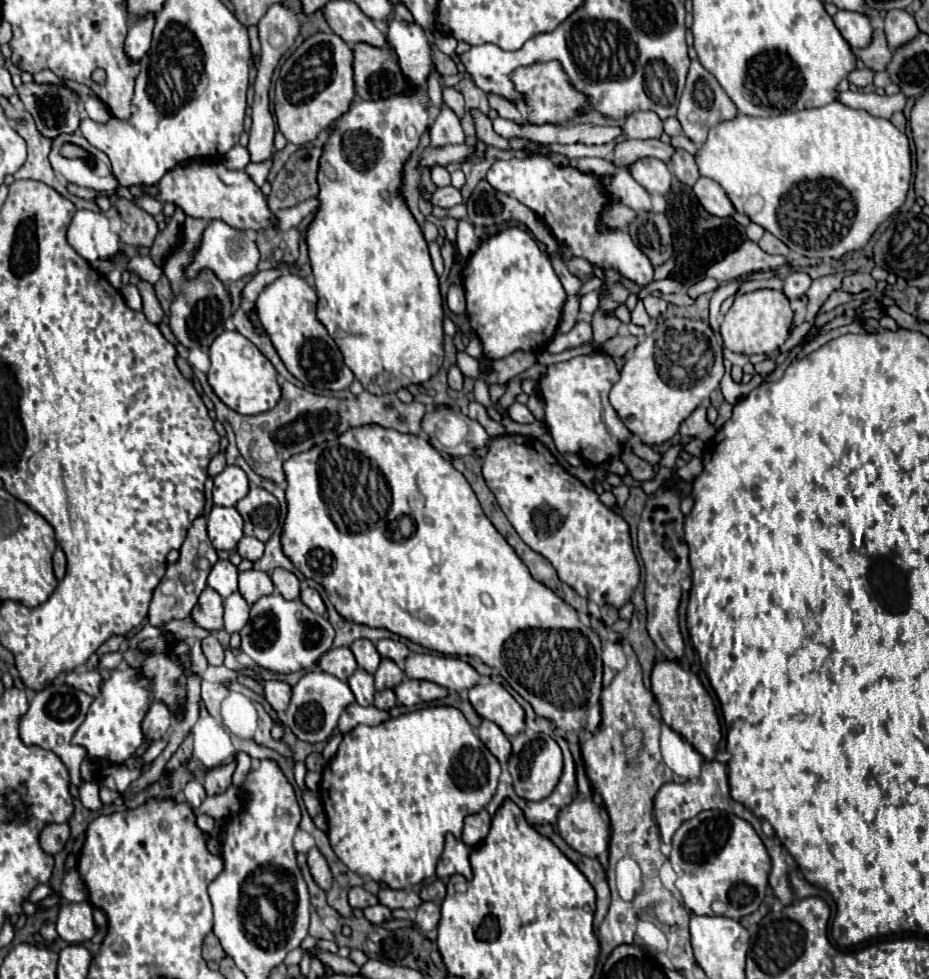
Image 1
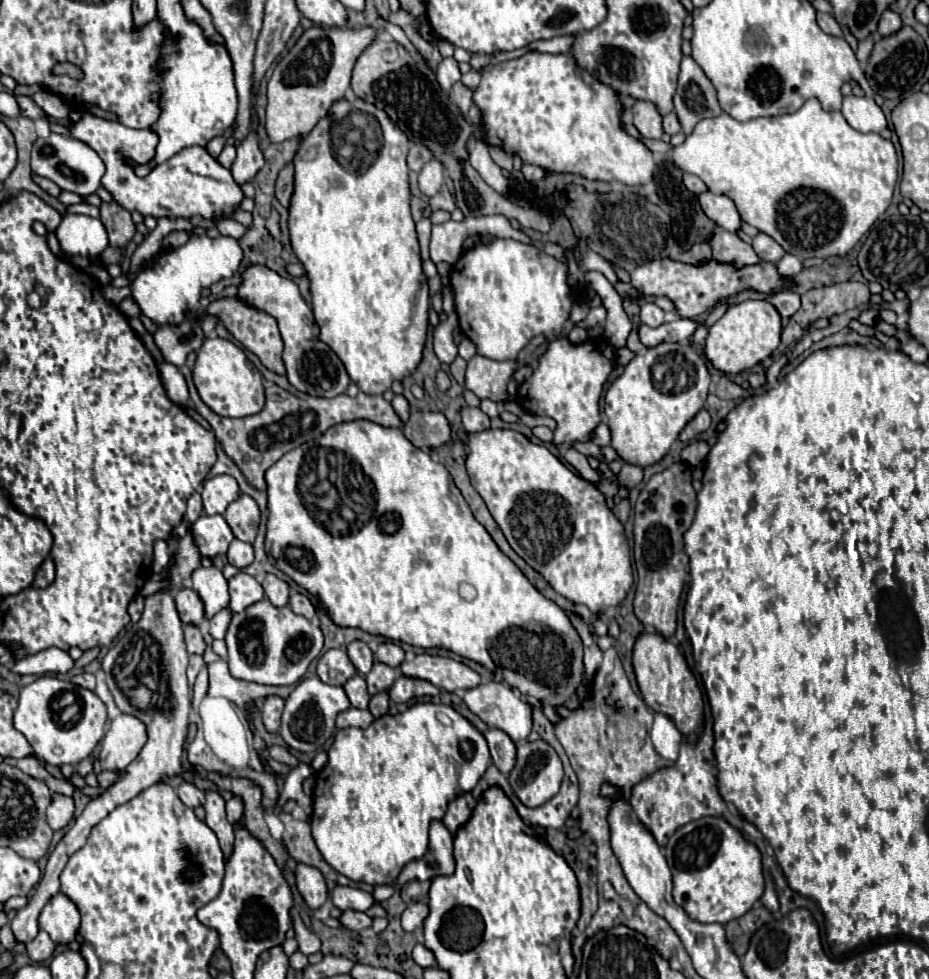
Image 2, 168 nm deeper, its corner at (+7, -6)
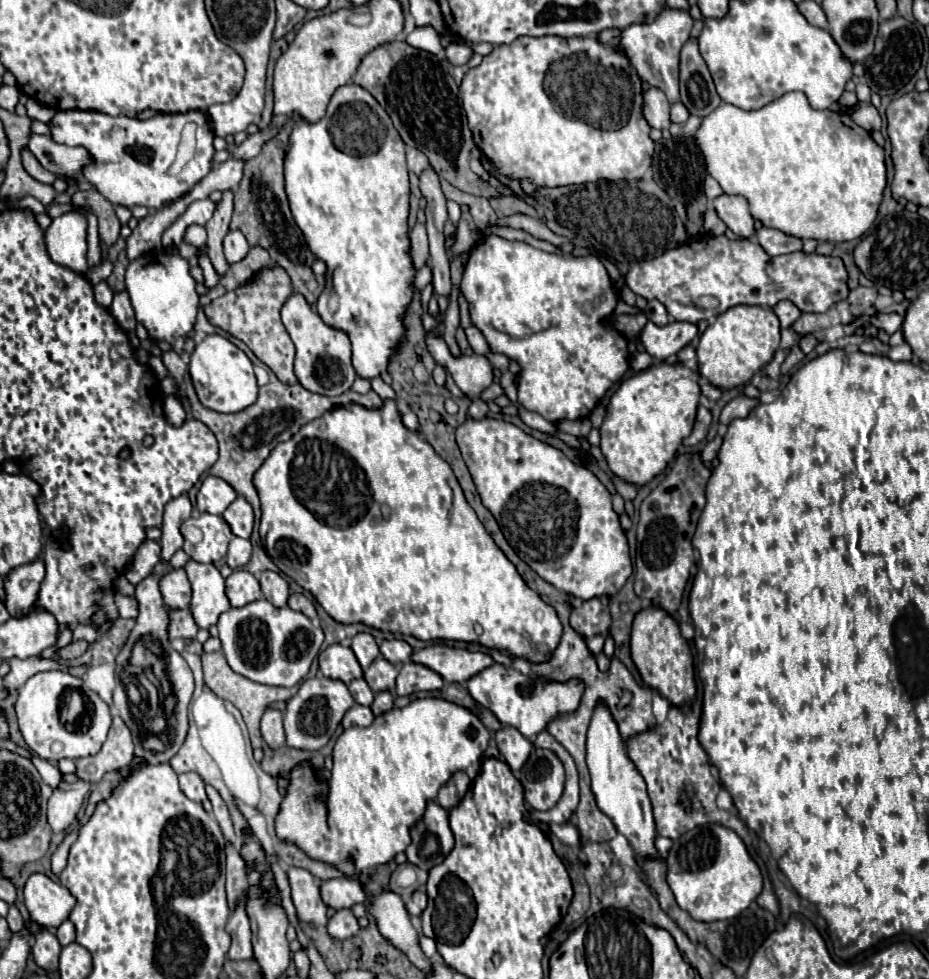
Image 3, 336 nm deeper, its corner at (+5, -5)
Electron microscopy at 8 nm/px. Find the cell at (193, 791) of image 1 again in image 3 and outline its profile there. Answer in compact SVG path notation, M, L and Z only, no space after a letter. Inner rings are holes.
M190 771L190 773L182 773L180 775L180 791L192 799L192 801L198 801L202 803L206 799L206 791L204 791L204 781L198 773Z

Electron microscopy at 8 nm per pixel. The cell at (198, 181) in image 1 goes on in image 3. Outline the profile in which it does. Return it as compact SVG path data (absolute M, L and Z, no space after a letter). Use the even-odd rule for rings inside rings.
M56 111L50 121L50 135L56 143L82 145L86 147L94 163L84 169L86 181L90 181L110 203L124 205L128 209L142 205L148 209L162 209L164 205L188 195L196 183L204 179L214 169L214 147L212 129L208 117L200 111L188 113L158 113L150 119L130 119L130 117L110 117L98 111ZM196 123L196 153L178 173L170 173L182 131L186 124Z

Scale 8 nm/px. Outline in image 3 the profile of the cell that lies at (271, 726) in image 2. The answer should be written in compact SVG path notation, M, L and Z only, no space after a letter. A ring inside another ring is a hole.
M266 709L262 717L262 739L272 747L284 745L284 729L282 729L282 711L280 709Z

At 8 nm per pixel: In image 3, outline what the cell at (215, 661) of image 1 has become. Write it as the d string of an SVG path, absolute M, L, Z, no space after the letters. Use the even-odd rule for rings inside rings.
M170 609L170 639L196 639L198 625L188 609Z

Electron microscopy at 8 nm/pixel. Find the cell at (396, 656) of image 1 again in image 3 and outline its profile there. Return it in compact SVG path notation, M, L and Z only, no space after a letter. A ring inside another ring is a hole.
M390 639L390 641L384 641L384 643L380 645L380 653L382 653L382 657L388 659L392 665L400 667L400 665L404 665L406 661L410 661L412 647L410 647L406 641Z

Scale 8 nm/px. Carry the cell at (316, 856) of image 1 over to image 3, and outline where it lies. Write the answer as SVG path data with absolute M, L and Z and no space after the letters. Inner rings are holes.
M292 867L288 869L288 879L292 887L292 901L296 907L296 913L302 921L310 921L314 925L326 925L328 923L328 907L324 905L320 897L320 885L308 873L306 869Z

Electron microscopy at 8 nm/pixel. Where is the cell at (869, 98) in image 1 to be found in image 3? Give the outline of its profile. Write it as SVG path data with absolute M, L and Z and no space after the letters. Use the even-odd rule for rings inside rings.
M856 103L850 109L850 117L856 125L860 125L866 131L878 131L882 127L882 117L872 103Z

